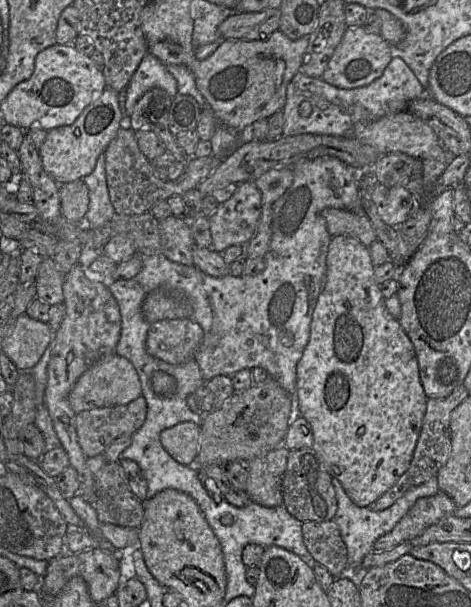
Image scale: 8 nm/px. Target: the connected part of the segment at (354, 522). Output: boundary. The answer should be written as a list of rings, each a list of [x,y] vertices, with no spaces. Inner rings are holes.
[[[437,476],[428,481],[410,488],[394,504],[382,511],[374,511],[370,507],[359,507],[352,502],[346,494],[343,486],[336,477],[332,477],[332,483],[336,491],[338,501],[337,512],[333,518],[338,525],[343,541],[347,546],[349,572],[345,576],[353,578],[357,586],[360,583],[368,569],[362,566],[364,558],[374,551],[376,540],[386,533],[392,531],[401,518],[409,511],[417,499],[421,497],[433,496],[440,491],[437,482]]]

